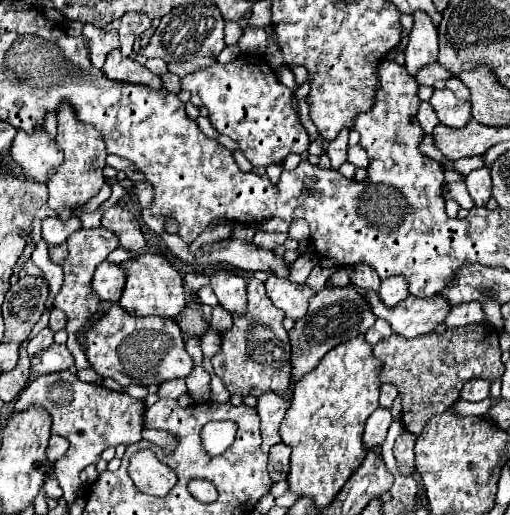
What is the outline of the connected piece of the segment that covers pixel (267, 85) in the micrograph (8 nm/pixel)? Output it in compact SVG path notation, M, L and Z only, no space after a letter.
M243 54L241 58L235 58L229 64L217 62L209 68L203 68L199 72L183 76L181 78L181 90L189 90L191 94L197 94L203 100L203 106L209 110L209 120L211 120L213 128L219 134L233 138L239 144L239 148L243 150L245 158L253 166L279 164L285 160L287 154L301 154L309 148L309 134L307 134L305 126L301 124L297 110L291 104L293 92L277 80L275 72L271 70L271 66L265 60L253 62L253 60L249 60L248 55Z

